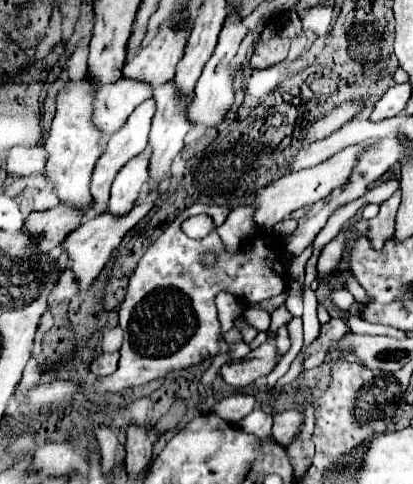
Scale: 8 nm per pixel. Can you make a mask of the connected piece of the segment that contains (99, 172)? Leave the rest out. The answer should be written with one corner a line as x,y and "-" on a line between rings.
154,98
142,102
134,112
132,116
126,120
126,124
108,138
106,142
106,150
102,154
102,158
96,162
96,168
94,168
94,174
92,174
92,182
90,182
90,192
92,192
92,198
94,198
94,214
102,214
108,210
108,196
110,196
110,184
114,182
114,176
116,172
130,160
134,158
134,154
140,154
144,148
146,148
146,140
148,140
148,132
150,132
150,120
154,116

